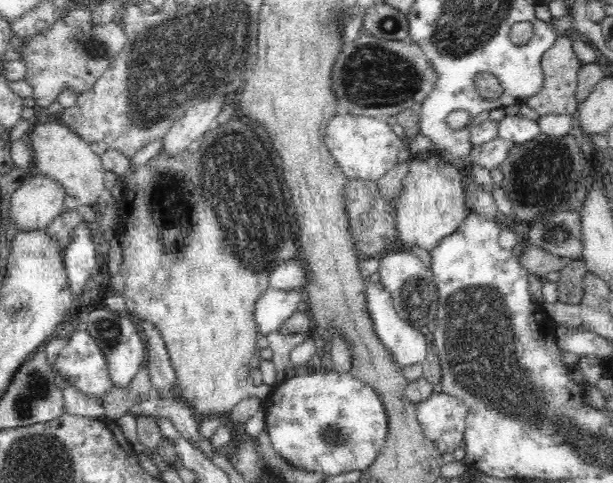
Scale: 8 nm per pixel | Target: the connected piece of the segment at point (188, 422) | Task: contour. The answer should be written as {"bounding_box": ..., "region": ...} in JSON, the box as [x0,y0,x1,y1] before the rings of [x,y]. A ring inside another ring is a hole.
{"bounding_box":[129,387,200,444],"region":[[[152,387],[148,399],[134,404],[129,411],[136,417],[148,414],[170,419],[182,438],[186,438],[192,444],[200,442],[200,419],[194,409],[178,395],[174,398],[160,398],[157,388]]]}

